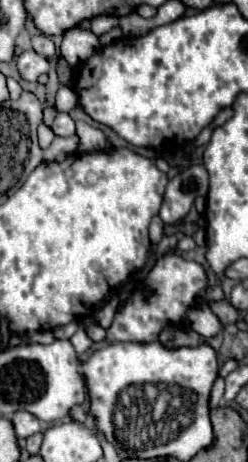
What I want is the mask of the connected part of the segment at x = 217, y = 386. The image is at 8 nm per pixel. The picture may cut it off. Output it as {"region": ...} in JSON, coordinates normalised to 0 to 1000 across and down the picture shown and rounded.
{"region":[[[887,814],[871,820],[847,855],[847,881],[879,883],[891,877],[907,848],[907,825]]]}

